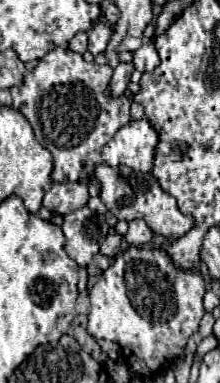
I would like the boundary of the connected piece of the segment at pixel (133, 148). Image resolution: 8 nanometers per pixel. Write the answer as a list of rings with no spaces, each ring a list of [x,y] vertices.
[[[131,120],[105,144],[103,162],[109,166],[125,164],[141,172],[151,172],[155,160],[155,144],[159,144],[159,134],[147,120]]]

